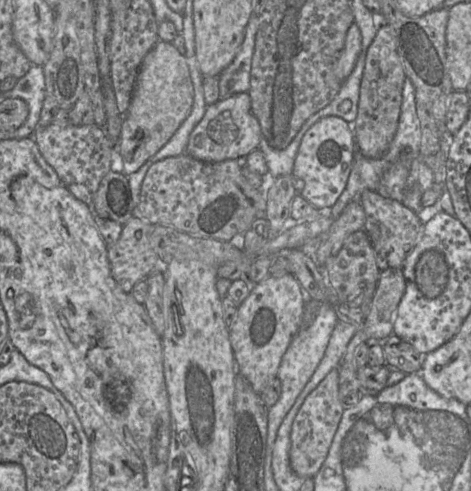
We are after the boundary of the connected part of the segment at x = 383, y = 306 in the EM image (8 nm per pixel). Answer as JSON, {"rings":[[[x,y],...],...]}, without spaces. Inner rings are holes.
{"rings":[[[402,269],[381,271],[369,313],[355,336],[385,340],[393,334],[393,322],[405,293],[406,281]]]}

